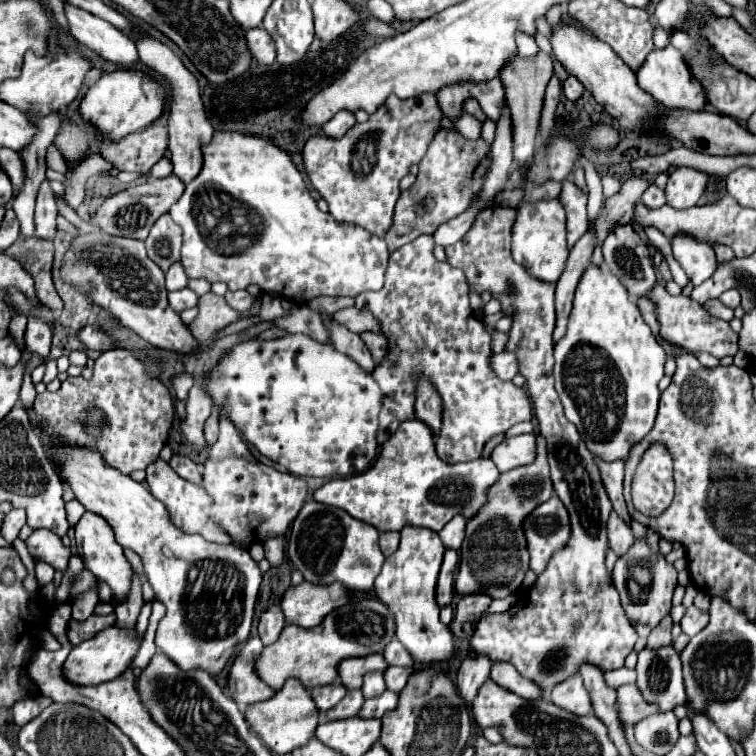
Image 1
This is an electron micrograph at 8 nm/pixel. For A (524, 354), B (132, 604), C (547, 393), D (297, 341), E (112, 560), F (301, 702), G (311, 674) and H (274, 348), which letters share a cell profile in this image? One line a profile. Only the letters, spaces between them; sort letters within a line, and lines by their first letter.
A C
B
D H
E
F
G

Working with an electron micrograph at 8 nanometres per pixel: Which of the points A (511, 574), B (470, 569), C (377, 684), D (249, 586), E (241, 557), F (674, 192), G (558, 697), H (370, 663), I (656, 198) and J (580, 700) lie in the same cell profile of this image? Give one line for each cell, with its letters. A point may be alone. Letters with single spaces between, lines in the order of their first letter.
A B
C
D E
F
G J
H
I

